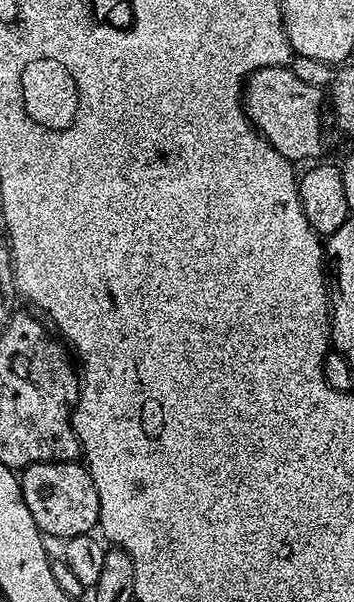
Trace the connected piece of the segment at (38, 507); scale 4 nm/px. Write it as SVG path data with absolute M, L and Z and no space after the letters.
M81 462L73 463L33 463L21 468L20 482L24 505L28 505L28 513L32 513L32 521L36 521L43 536L59 541L72 537L91 534L98 527L100 517L100 497L96 493L96 481L92 481L90 471Z

